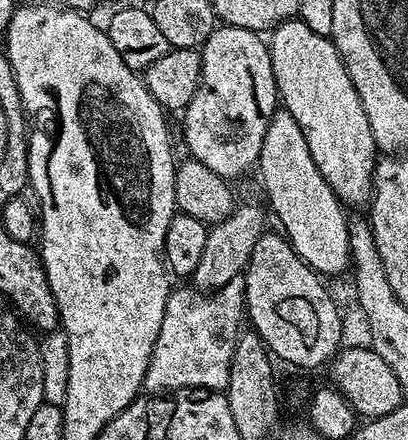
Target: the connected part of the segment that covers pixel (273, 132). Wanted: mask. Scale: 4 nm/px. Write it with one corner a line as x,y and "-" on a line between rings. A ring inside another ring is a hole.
276,111
271,117
269,127
265,131
265,143
261,143
261,155
257,162
257,174
263,180
263,189
267,192
266,204
271,204
270,212
280,221
282,232
287,241
297,251
297,255
320,275
327,273
348,272
351,265
349,251
349,231
347,230
348,214
337,194
325,183
321,171
317,171
317,163
313,163
313,155
309,155
309,143
305,143
305,135
301,127
297,127
297,119
286,111

